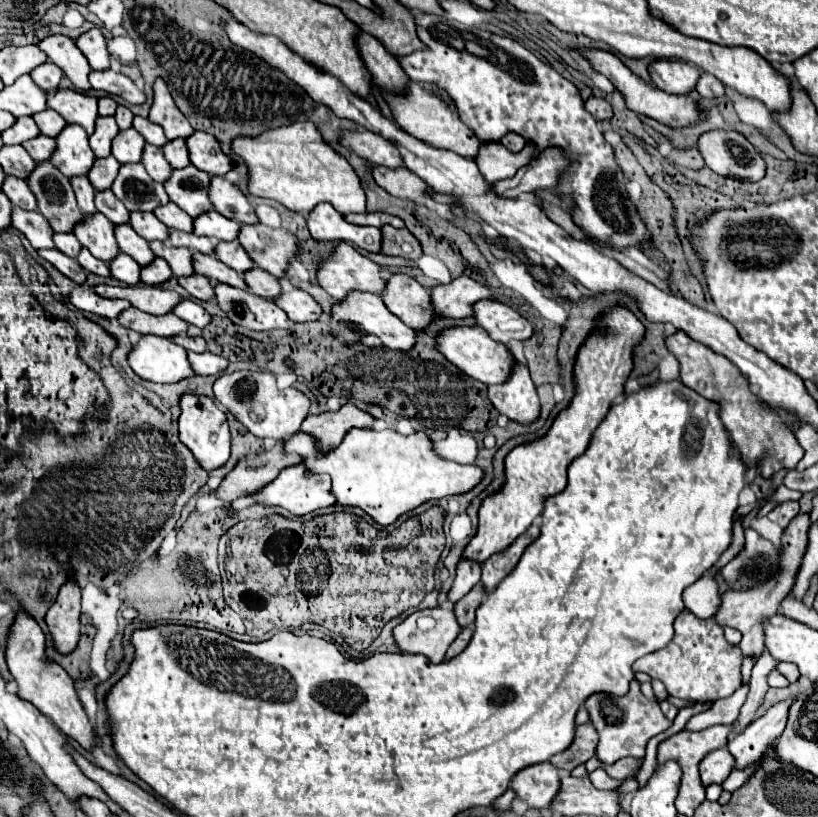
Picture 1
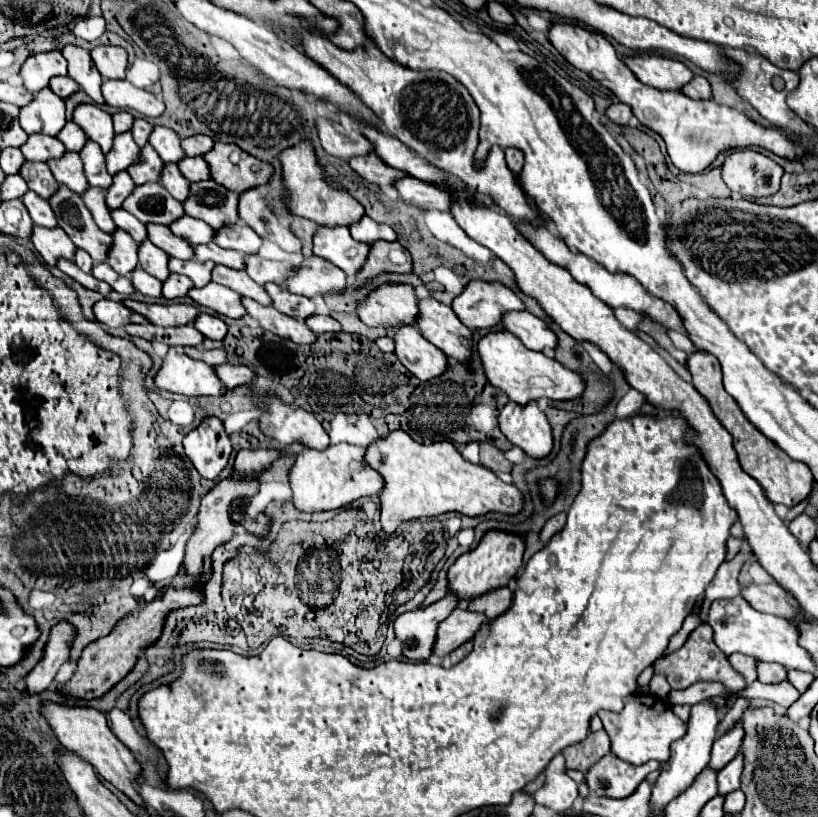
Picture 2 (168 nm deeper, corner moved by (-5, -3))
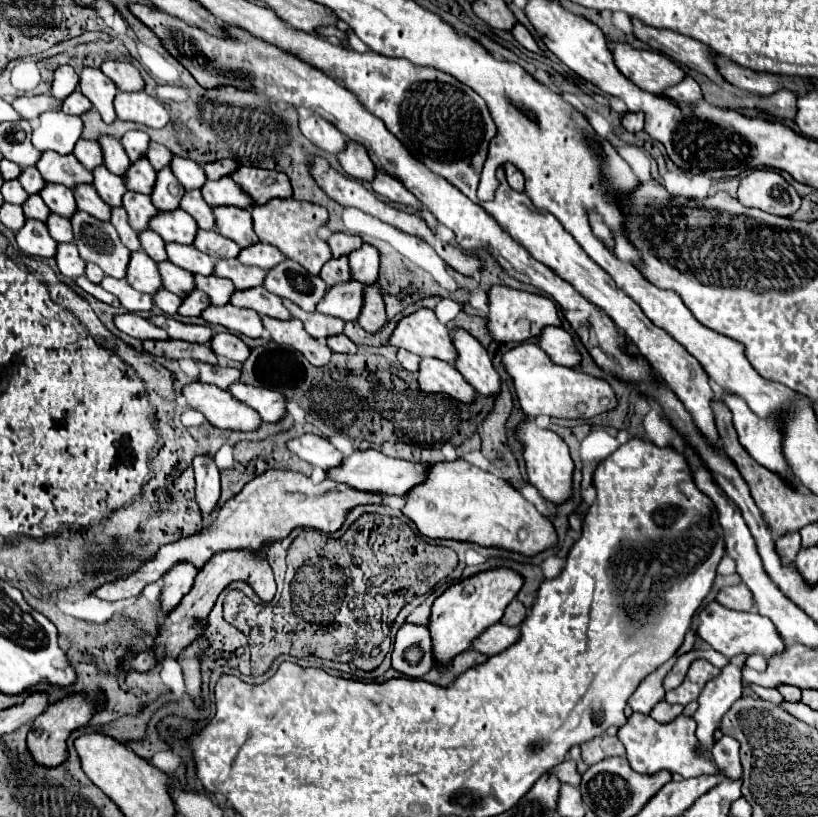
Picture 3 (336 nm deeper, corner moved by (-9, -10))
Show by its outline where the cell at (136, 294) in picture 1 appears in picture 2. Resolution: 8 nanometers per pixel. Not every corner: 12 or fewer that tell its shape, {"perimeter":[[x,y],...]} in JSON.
{"perimeter":[[124,299],[128,309],[160,327],[186,325],[198,309],[186,303],[142,303]]}

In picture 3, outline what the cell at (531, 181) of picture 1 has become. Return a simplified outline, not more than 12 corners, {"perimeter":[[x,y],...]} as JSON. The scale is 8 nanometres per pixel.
{"perimeter":[[376,170],[372,190],[392,202],[420,208],[396,178]]}

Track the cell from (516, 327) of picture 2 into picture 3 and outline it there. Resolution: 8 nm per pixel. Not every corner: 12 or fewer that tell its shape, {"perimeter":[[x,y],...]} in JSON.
{"perimeter":[[556,326],[544,328],[538,344],[562,366],[576,368],[582,356],[574,338]]}

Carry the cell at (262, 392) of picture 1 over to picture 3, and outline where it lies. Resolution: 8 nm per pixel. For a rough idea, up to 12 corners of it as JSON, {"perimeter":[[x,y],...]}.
{"perimeter":[[314,434],[288,448],[324,472],[338,468],[344,454]]}

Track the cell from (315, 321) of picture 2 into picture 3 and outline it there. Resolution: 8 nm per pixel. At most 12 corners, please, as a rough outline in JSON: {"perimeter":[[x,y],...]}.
{"perimeter":[[348,336],[326,340],[332,352],[356,354],[356,344]]}

